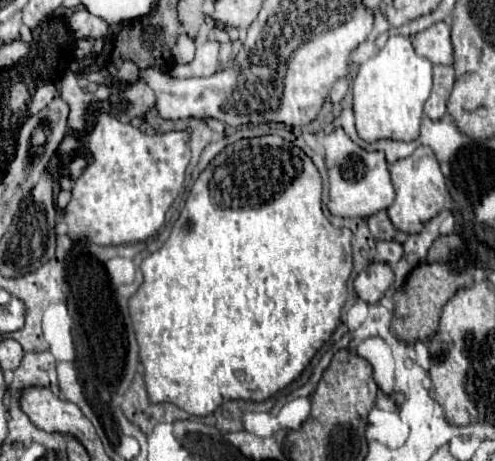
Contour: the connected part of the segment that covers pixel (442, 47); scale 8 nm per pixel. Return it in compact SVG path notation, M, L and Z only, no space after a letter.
M445 22L433 24L429 30L413 36L411 42L415 52L427 58L431 64L453 64L453 46L449 38L449 26Z

